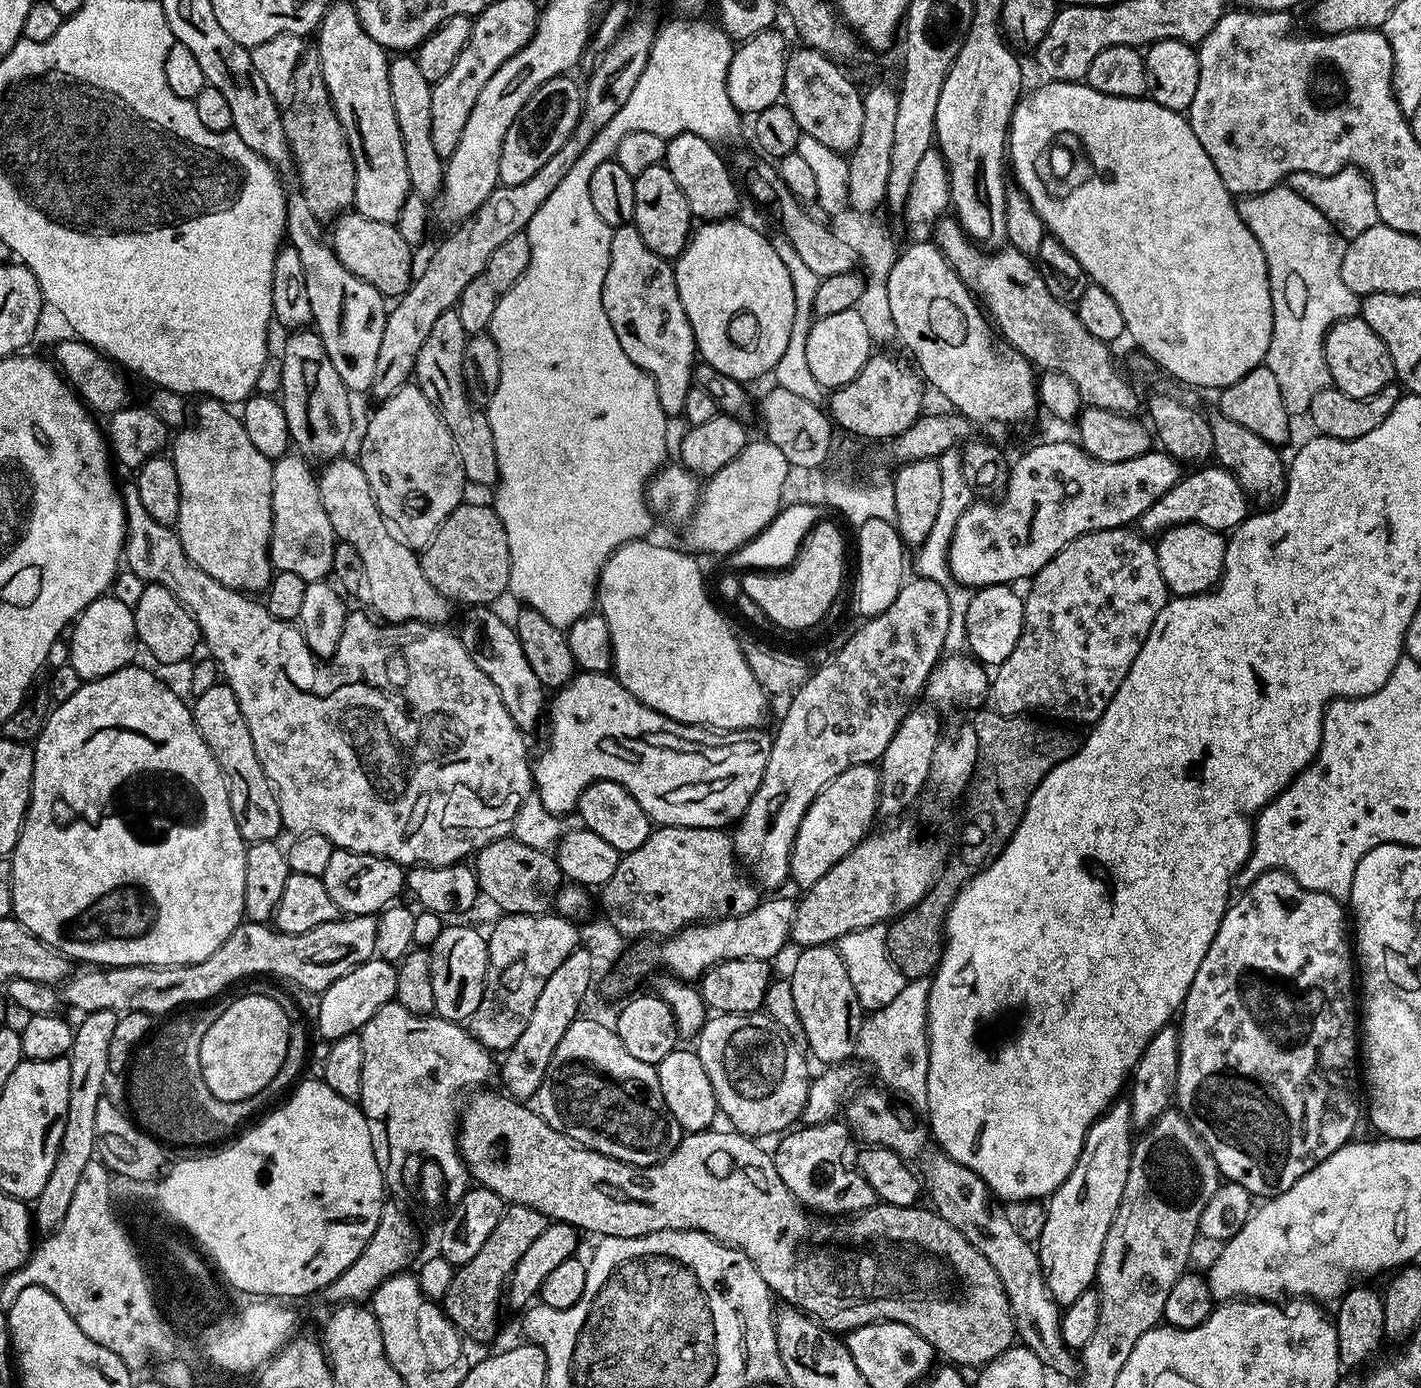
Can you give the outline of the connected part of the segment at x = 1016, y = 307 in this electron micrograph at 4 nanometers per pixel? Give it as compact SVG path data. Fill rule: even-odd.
M946 219L935 221L934 243L950 262L960 281L968 287L968 291L983 302L999 335L1008 339L1005 340L1007 347L1017 348L1037 369L1066 374L1066 378L1074 382L1081 401L1087 407L1105 408L1125 414L1135 413L1139 404L1141 407L1142 400L1136 397L1131 382L1112 361L1112 352L1108 349L1111 347L1105 341L1094 338L1094 334L1082 326L1075 307L1058 302L1054 294L1046 290L1046 282L1033 257L1011 246L985 254L965 236L959 220Z

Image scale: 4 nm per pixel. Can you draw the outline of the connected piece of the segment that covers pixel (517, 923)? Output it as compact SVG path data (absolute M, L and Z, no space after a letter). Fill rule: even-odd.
M504 914L487 933L488 977L484 983L482 1002L474 1010L470 1031L474 1039L493 1054L503 1054L518 1042L530 1010L546 986L546 978L566 962L568 955L580 944L579 927L559 914L543 916L513 916Z

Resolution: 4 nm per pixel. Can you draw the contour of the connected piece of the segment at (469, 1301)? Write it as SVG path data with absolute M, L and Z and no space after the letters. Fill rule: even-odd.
M508 1204L504 1209L504 1213L502 1214L502 1218L498 1218L498 1226L494 1226L494 1231L490 1233L490 1238L486 1238L486 1243L483 1244L482 1250L478 1250L478 1254L474 1254L474 1258L470 1258L470 1262L466 1262L465 1264L459 1265L456 1268L456 1273L454 1274L454 1278L450 1282L450 1290L446 1290L446 1294L444 1295L442 1301L442 1307L444 1309L444 1313L448 1316L448 1319L451 1320L452 1324L456 1328L456 1331L463 1334L469 1341L472 1340L488 1340L492 1335L495 1334L496 1331L500 1328L500 1304L502 1308L502 1301L506 1296L506 1289L508 1286L508 1277L512 1275L512 1271L514 1270L514 1266L518 1266L518 1258L522 1258L522 1254L526 1254L527 1248L530 1247L530 1242L534 1242L534 1238L538 1238L538 1234L542 1234L542 1230L546 1230L549 1226L549 1219L547 1216L544 1216L538 1210L534 1210L530 1206L522 1206L521 1204Z

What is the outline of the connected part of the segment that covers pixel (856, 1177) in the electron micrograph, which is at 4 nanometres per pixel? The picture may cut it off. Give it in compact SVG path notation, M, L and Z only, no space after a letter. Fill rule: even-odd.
M836 1123L797 1127L781 1135L780 1145L774 1148L776 1169L782 1182L786 1182L790 1194L794 1194L797 1202L805 1208L828 1218L851 1216L878 1203L870 1182L866 1182L866 1178L856 1171L850 1152L848 1156L850 1129L847 1123Z

